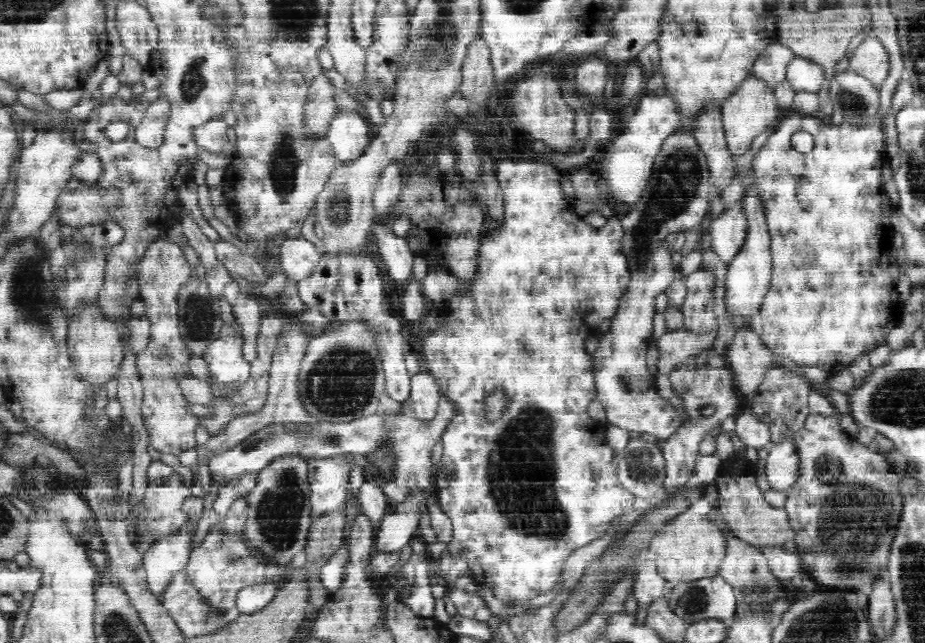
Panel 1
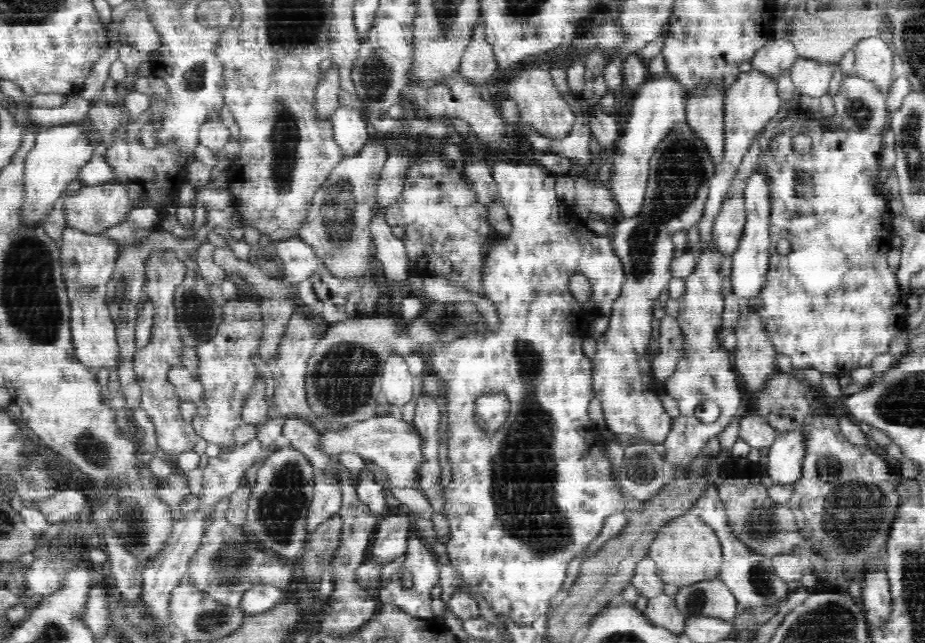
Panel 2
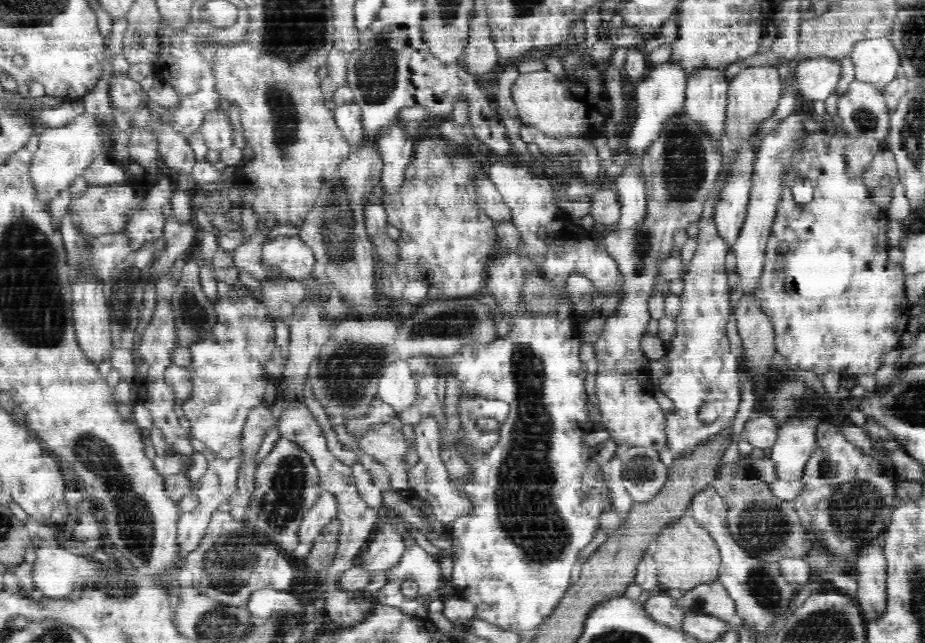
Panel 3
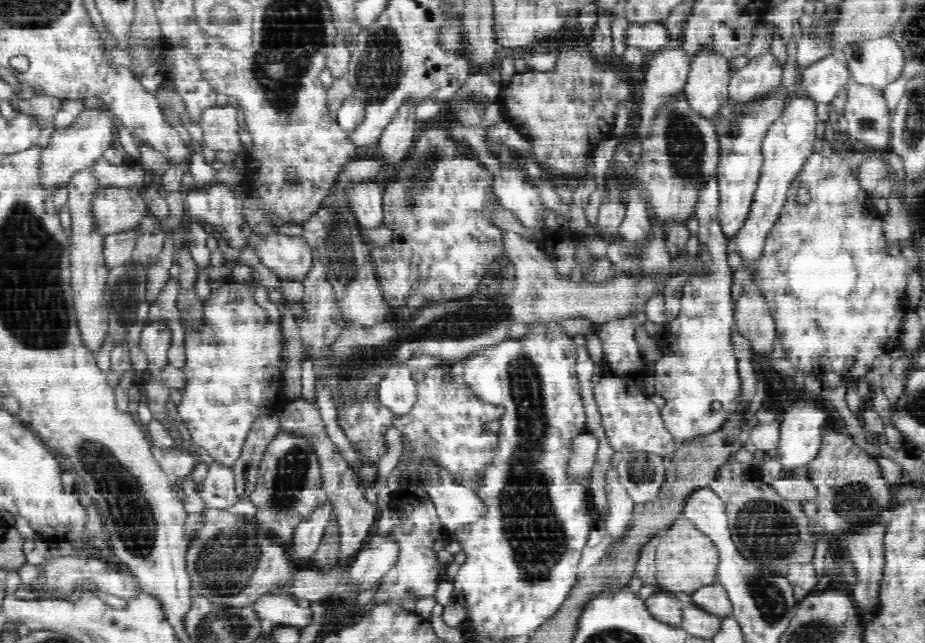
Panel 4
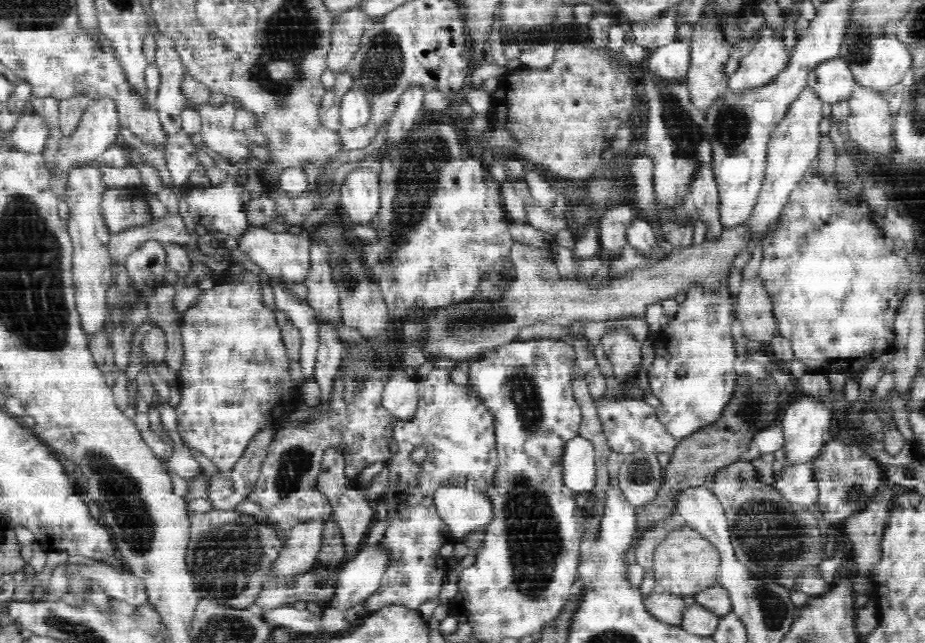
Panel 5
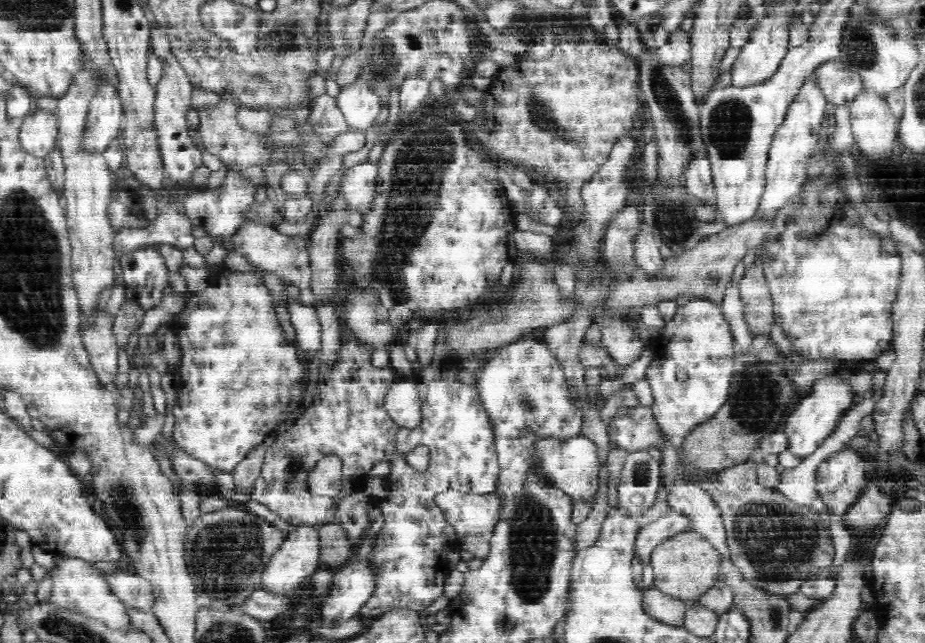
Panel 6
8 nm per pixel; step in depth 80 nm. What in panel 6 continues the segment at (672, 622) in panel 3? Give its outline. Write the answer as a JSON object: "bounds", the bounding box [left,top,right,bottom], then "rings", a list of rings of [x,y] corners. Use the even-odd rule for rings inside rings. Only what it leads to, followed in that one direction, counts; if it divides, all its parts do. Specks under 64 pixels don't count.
{"bounds":[643,586,686,626],"rings":[[[654,586],[643,588],[644,610],[658,621],[671,626],[683,626],[686,602],[666,594]]]}

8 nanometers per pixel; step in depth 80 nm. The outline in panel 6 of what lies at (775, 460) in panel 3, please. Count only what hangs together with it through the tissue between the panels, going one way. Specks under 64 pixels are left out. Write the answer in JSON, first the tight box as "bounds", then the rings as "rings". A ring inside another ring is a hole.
{"bounds":[782,377,854,459],"rings":[[[825,377],[815,384],[812,394],[801,395],[794,408],[788,412],[782,429],[787,436],[788,448],[794,456],[806,459],[830,436],[837,427],[838,421],[844,412],[851,406],[854,392],[847,382],[842,382],[834,377]]]}

